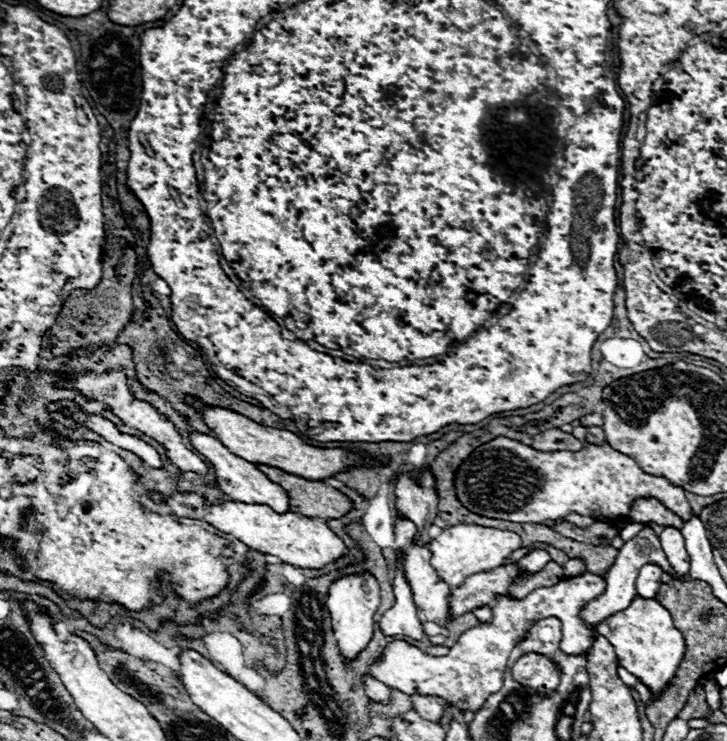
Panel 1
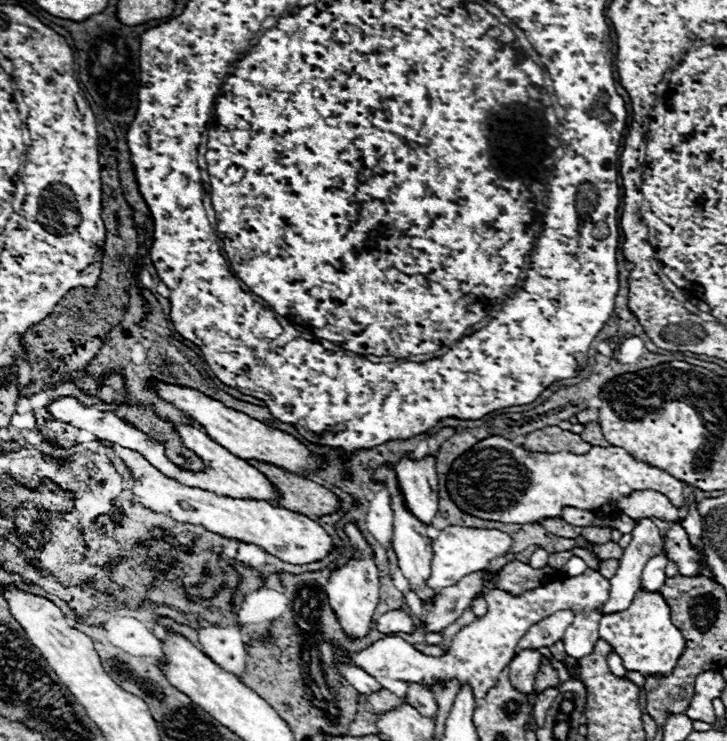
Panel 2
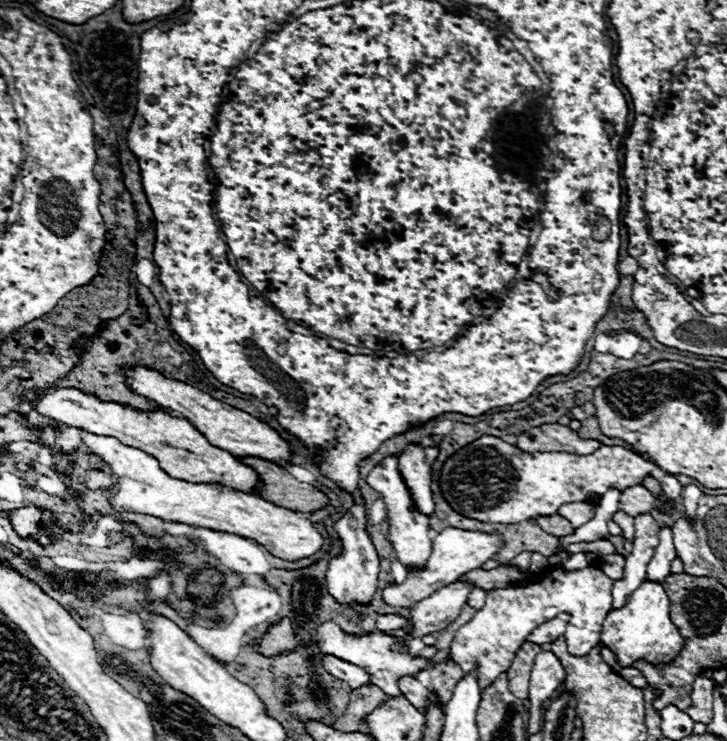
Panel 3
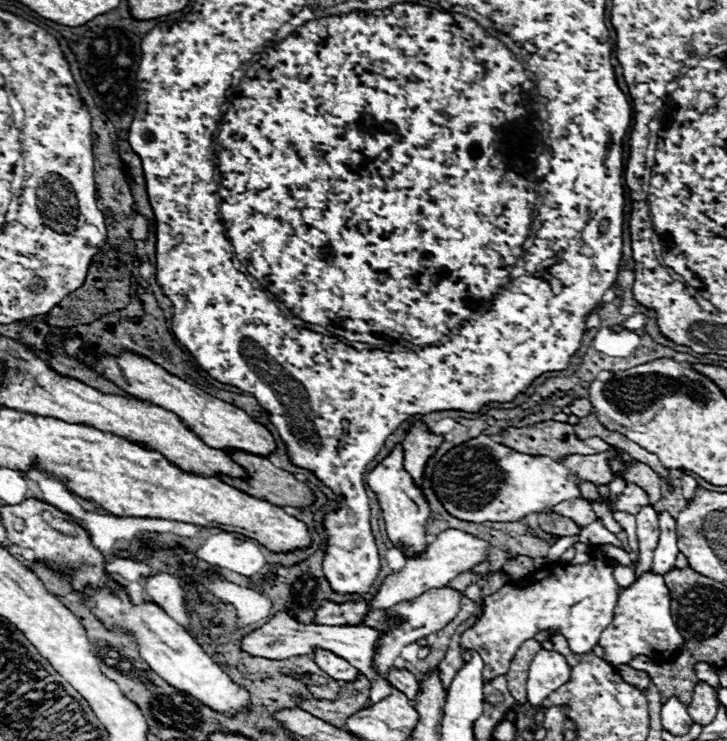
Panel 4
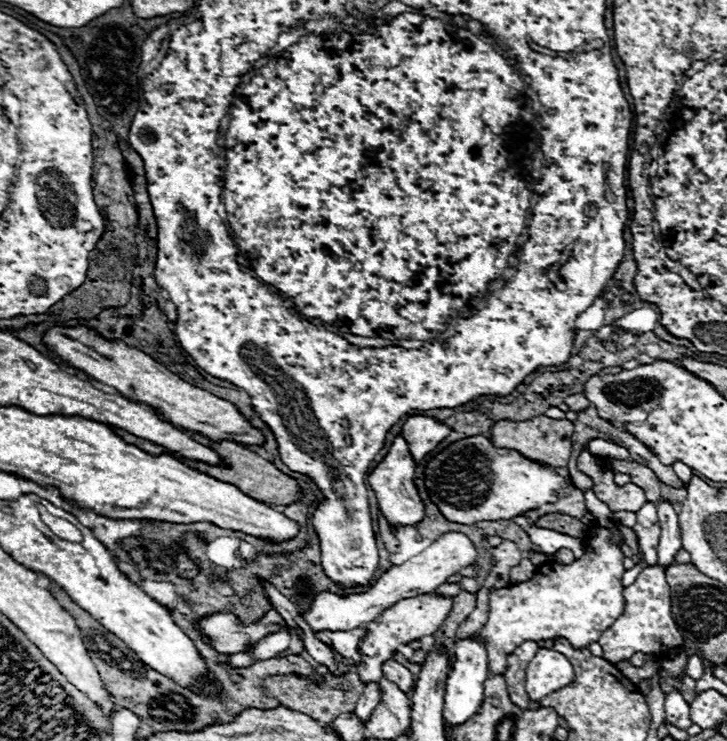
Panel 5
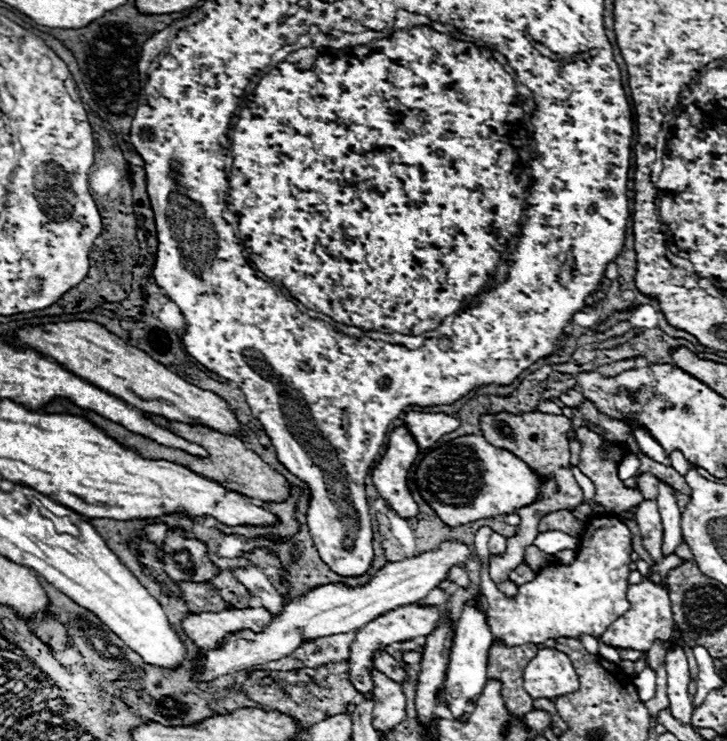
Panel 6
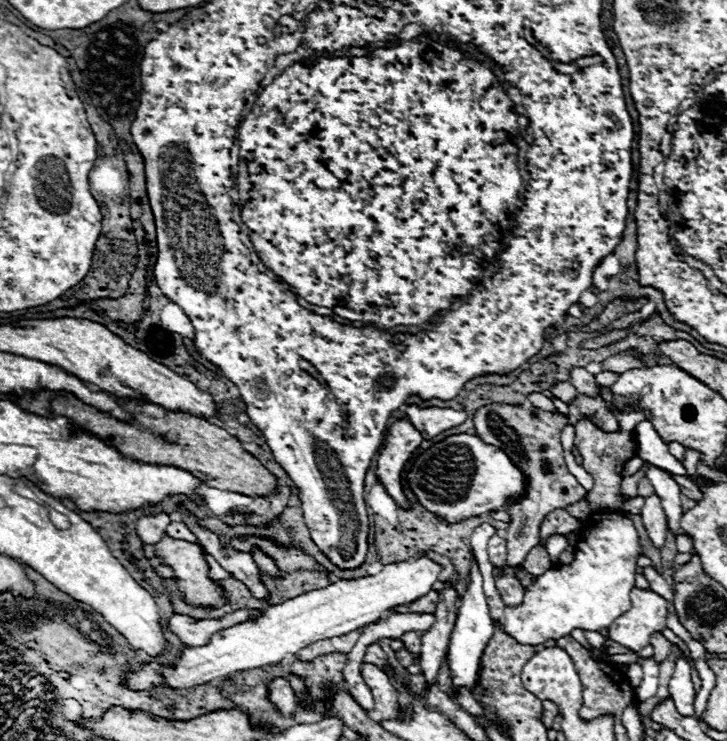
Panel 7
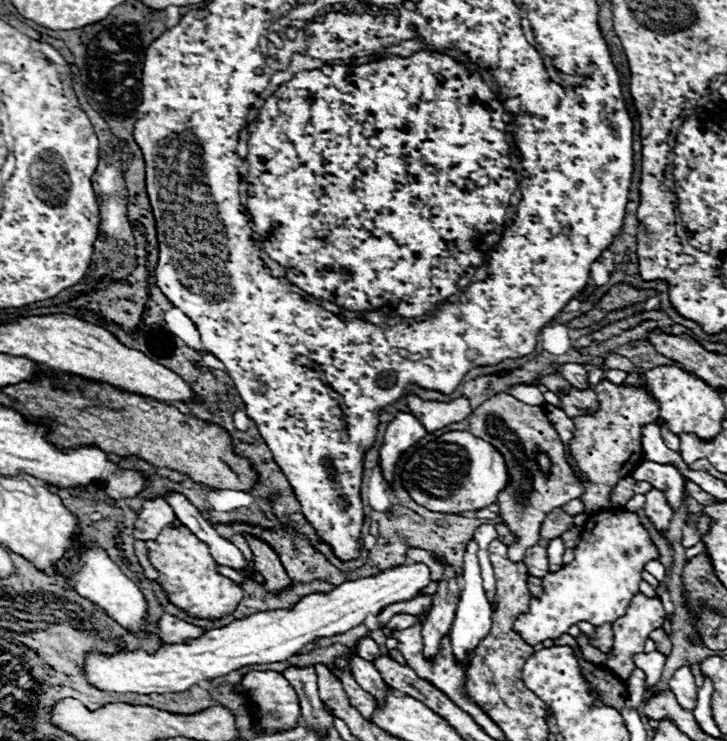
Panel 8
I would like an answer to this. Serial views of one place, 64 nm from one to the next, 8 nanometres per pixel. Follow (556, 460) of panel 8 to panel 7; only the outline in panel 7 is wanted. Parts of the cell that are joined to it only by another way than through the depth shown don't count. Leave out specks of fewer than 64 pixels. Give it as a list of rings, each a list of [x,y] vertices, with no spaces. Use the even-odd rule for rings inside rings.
[[[488,404],[480,408],[474,416],[476,434],[492,444],[504,450],[516,466],[520,466],[528,478],[528,494],[524,502],[514,502],[508,506],[508,514],[512,516],[512,524],[506,532],[508,542],[508,558],[506,566],[514,568],[520,566],[528,554],[530,548],[538,546],[540,536],[540,524],[546,514],[550,514],[556,508],[566,508],[578,500],[584,500],[586,490],[576,482],[576,478],[568,472],[564,462],[564,448],[560,444],[560,432],[568,424],[568,418],[558,412],[544,412],[540,408],[528,406],[508,406],[508,404]]]

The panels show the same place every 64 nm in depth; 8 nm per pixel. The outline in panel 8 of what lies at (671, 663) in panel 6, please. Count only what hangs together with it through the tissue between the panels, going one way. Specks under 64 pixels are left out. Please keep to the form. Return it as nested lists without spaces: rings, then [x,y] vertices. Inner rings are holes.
[[[682,666],[674,672],[674,676],[670,678],[670,690],[676,696],[680,708],[684,710],[694,710],[694,702],[696,702],[696,684],[694,684],[694,676],[690,672],[688,666]]]

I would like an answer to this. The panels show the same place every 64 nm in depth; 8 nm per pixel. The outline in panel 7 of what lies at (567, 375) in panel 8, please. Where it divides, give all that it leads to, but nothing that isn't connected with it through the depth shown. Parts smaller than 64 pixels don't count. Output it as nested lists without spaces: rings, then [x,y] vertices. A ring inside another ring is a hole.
[[[572,368],[572,380],[570,382],[574,384],[574,388],[580,394],[586,394],[592,398],[600,396],[600,386],[596,386],[596,376],[584,368]]]

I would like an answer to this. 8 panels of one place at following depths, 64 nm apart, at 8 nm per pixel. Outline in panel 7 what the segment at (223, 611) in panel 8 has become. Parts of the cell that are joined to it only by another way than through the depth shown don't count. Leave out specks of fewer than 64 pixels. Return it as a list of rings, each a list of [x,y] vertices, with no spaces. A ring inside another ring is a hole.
[[[164,536],[156,544],[156,554],[164,564],[172,566],[176,582],[188,604],[222,604],[222,588],[208,578],[208,564],[196,544]]]

